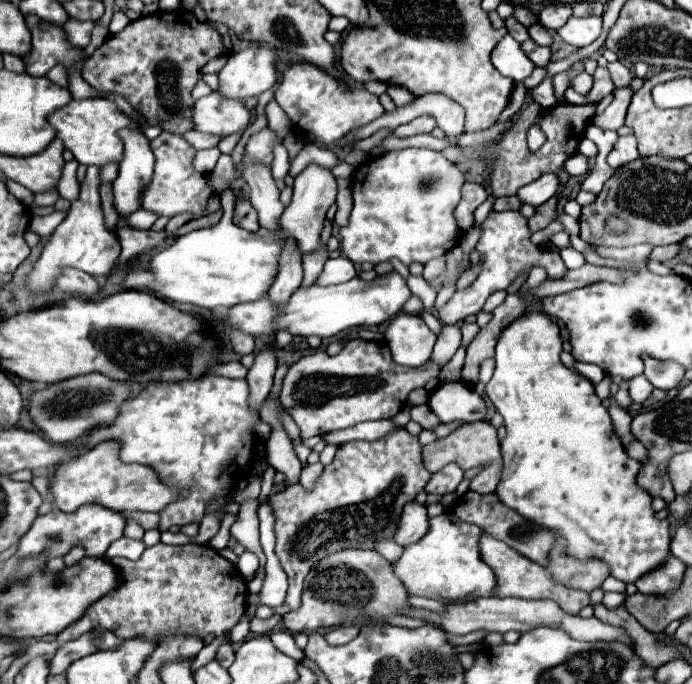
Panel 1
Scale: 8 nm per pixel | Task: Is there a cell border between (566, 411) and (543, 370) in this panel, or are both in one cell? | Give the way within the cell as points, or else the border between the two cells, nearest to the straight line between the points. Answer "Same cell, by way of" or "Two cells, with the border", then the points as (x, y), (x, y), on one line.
Same cell, by way of (559, 390)

